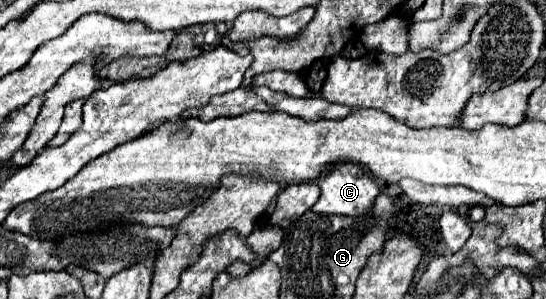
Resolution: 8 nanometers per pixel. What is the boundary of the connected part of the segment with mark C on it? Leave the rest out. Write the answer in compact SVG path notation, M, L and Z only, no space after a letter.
M335 165L331 173L323 173L319 189L321 197L311 207L319 215L367 215L379 195L379 187L373 177L363 173L359 165Z

